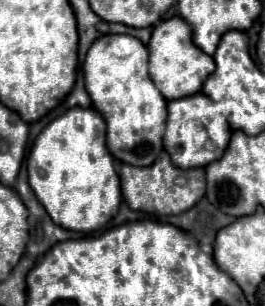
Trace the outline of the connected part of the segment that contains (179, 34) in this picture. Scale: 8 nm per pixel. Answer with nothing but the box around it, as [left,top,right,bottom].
[148,16,214,100]

